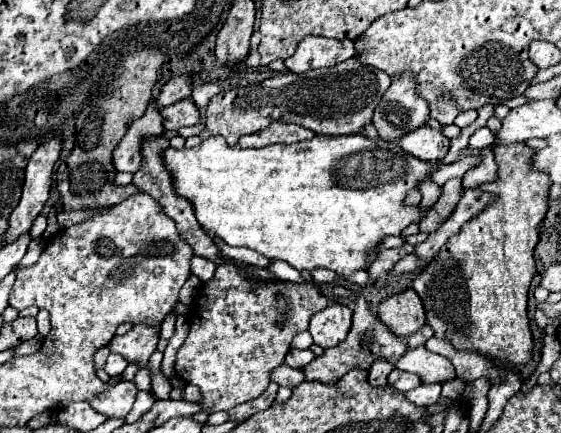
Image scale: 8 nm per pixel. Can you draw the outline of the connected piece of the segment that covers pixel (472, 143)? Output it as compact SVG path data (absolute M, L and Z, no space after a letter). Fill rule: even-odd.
M487 127L477 129L477 131L471 135L471 139L469 139L469 147L471 147L473 151L485 149L485 147L489 147L489 145L493 145L493 143L495 143L495 135L493 135Z

